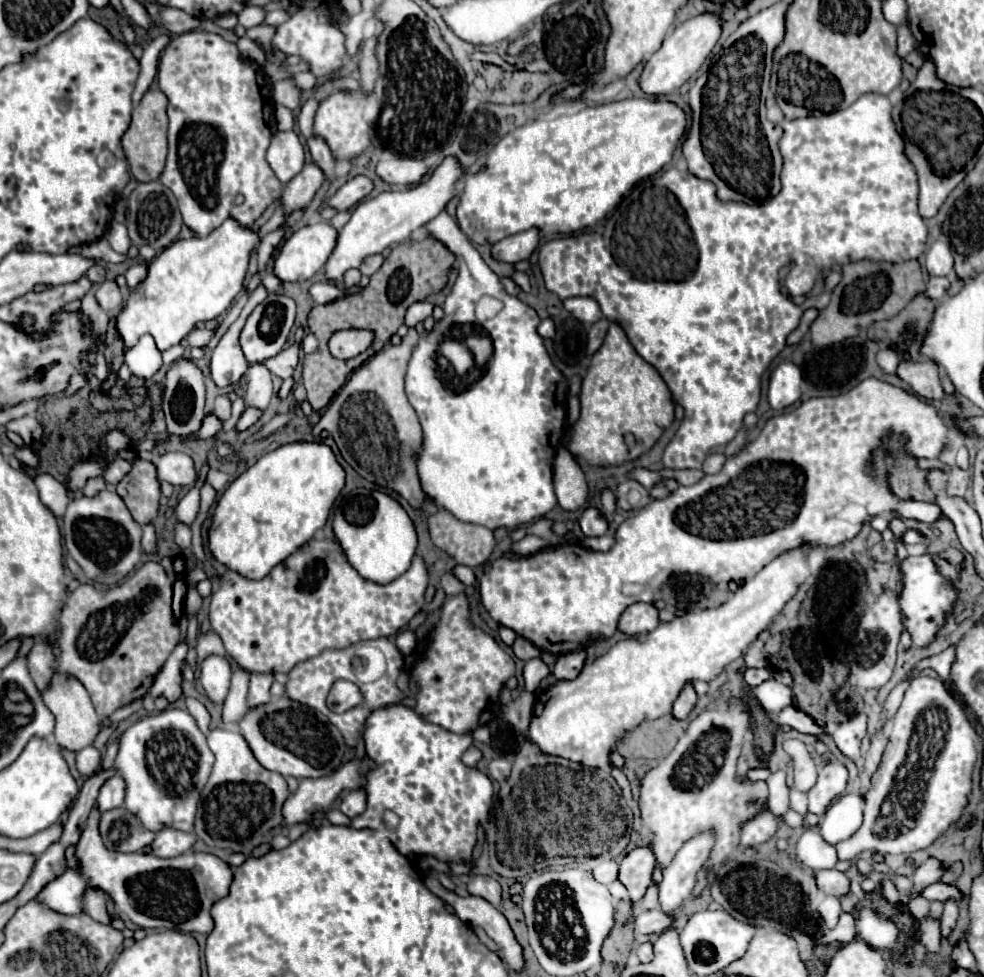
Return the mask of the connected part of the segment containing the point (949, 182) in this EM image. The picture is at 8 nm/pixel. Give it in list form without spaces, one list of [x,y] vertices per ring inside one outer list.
[[[905,137],[905,153],[915,165],[919,177],[919,215],[933,217],[947,199],[947,195],[957,187],[957,183],[961,183],[961,179],[967,173],[967,167],[951,175],[939,175],[933,171],[925,151],[907,137]]]

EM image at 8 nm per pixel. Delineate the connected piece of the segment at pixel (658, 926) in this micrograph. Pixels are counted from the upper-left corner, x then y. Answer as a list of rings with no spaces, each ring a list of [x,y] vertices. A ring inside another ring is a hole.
[[[639,911],[639,913],[635,915],[637,933],[661,933],[663,929],[667,929],[671,925],[671,921],[667,921],[665,915],[661,915],[657,911],[645,911],[645,913]]]

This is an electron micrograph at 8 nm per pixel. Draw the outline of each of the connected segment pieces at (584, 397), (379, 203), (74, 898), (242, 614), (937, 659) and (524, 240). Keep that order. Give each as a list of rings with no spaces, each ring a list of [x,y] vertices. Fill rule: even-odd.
[[[615,321],[609,325],[603,345],[591,359],[591,367],[587,377],[583,379],[579,399],[581,399],[581,417],[575,423],[577,437],[571,437],[569,451],[585,459],[589,465],[619,465],[623,461],[637,459],[639,455],[649,451],[661,437],[661,431],[665,431],[673,423],[673,399],[667,385],[663,383],[655,367],[651,367],[651,363],[647,363],[635,351],[623,327]]]
[[[447,157],[419,185],[403,189],[403,191],[379,193],[373,199],[361,201],[355,207],[349,223],[337,235],[337,245],[335,245],[331,257],[325,263],[325,279],[333,281],[333,283],[341,283],[345,271],[353,269],[353,267],[359,267],[365,257],[383,253],[389,245],[405,241],[411,231],[423,227],[427,221],[437,217],[445,209],[447,201],[455,195],[455,187],[461,179],[463,179],[463,171],[461,171],[457,159]]]
[[[95,805],[85,829],[81,831],[79,843],[75,845],[79,867],[67,867],[63,875],[49,883],[49,887],[43,887],[35,901],[43,903],[51,911],[59,911],[61,915],[79,915],[83,911],[83,897],[87,889],[101,889],[117,905],[117,909],[131,917],[131,921],[141,929],[163,927],[181,933],[209,933],[213,929],[209,909],[215,901],[229,893],[229,883],[233,879],[229,865],[215,855],[193,851],[171,859],[161,859],[143,851],[107,851],[98,829],[100,816],[101,812]]]
[[[311,539],[285,561],[275,565],[271,573],[259,581],[245,579],[235,571],[225,571],[221,587],[211,597],[209,621],[225,645],[227,655],[247,673],[289,673],[297,663],[319,655],[323,649],[345,649],[353,643],[377,637],[393,637],[407,627],[417,611],[423,609],[423,593],[427,587],[427,569],[415,555],[409,571],[387,585],[363,579],[347,561],[337,541]]]
[[[955,645],[947,647],[941,655],[933,655],[933,657],[929,657],[929,659],[923,659],[909,671],[907,677],[913,678],[916,675],[917,666],[920,666],[920,671],[928,667],[933,667],[933,669],[939,673],[939,677],[941,677],[943,681],[947,681],[947,679],[949,679],[949,669],[951,669],[953,661],[955,661]]]
[[[529,229],[529,231],[523,231],[523,233],[517,233],[517,235],[511,235],[511,237],[497,241],[491,247],[491,255],[495,261],[515,265],[523,259],[529,259],[533,249],[537,247],[537,243],[539,243],[537,229]]]

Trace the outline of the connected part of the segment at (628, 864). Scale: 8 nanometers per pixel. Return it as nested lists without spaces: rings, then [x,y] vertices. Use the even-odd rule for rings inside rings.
[[[639,847],[627,853],[619,865],[619,881],[627,887],[631,905],[637,905],[647,887],[651,885],[651,873],[655,869],[655,857],[651,847]]]

